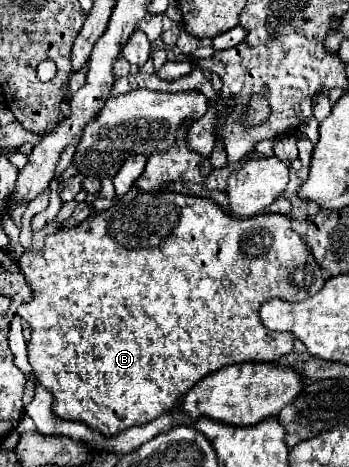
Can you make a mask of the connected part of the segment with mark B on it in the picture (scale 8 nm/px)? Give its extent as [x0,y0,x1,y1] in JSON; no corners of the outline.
[18,191,324,437]

